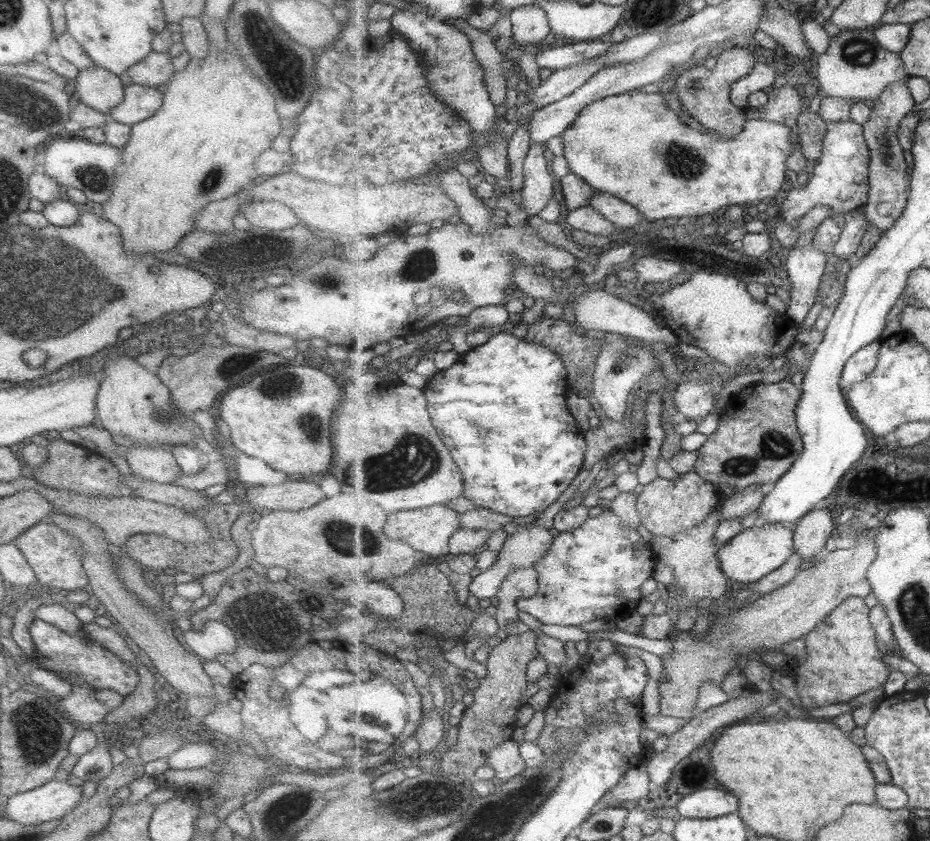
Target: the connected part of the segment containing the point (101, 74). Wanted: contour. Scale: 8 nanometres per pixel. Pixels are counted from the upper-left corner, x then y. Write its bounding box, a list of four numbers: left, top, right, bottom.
[75,66,125,115]

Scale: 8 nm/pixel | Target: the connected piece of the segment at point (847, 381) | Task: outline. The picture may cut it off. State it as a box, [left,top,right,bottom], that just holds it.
[841,337,885,392]

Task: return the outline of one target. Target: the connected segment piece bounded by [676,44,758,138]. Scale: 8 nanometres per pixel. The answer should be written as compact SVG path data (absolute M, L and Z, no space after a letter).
M742 44L741 48L728 50L726 56L722 56L722 62L716 66L716 70L710 70L700 63L699 66L679 76L676 81L679 99L684 108L704 127L727 138L735 138L745 132L749 116L742 107L736 106L732 101L732 88L742 78L750 76L757 65L756 56L748 49L748 45Z

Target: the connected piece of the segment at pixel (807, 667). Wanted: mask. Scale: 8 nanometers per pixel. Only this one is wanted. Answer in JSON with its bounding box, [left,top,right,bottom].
[772,597,892,708]

